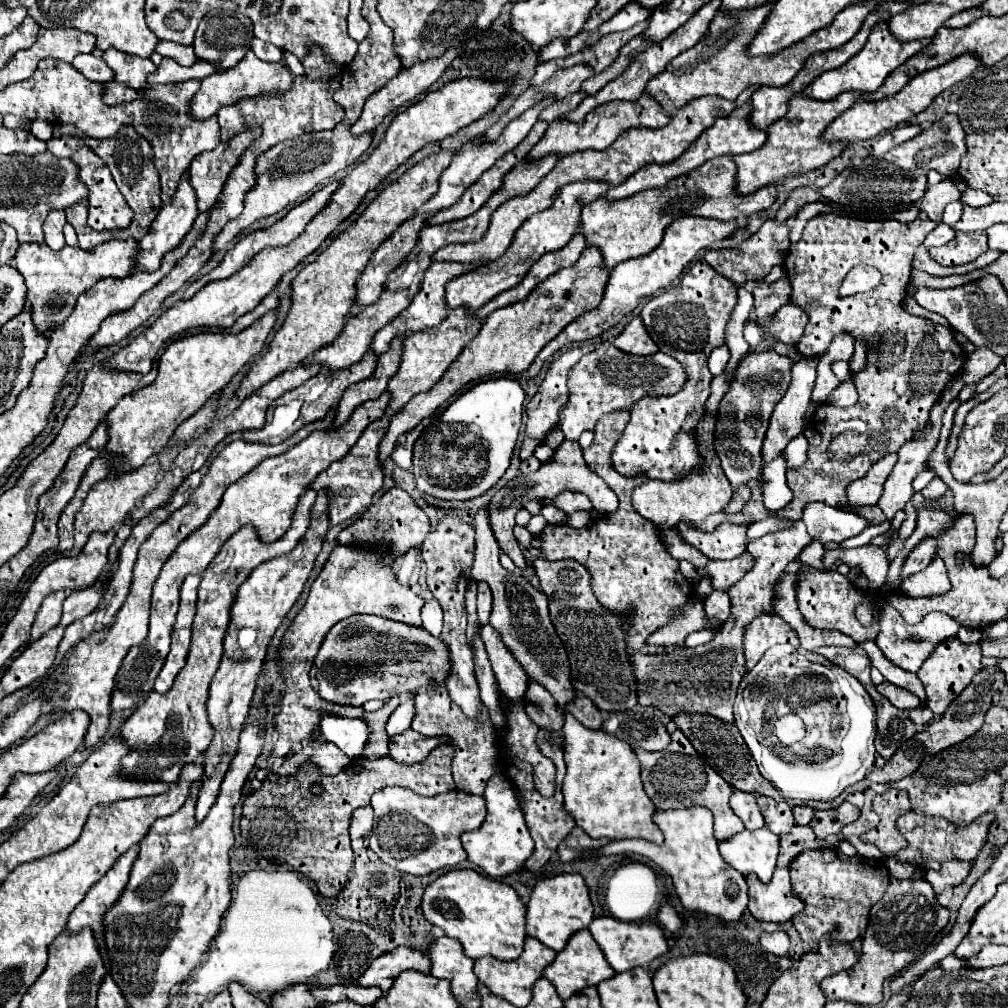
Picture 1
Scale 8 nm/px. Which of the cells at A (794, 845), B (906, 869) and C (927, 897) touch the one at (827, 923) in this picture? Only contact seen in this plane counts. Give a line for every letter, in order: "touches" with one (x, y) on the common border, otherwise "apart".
A: touches (806, 849)
B: touches (887, 869)
C: touches (872, 906)

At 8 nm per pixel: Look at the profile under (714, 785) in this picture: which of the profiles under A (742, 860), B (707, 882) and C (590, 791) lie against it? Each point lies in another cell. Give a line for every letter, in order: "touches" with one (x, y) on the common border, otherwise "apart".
A: touches (731, 835)
B: touches (694, 806)
C: touches (642, 782)

